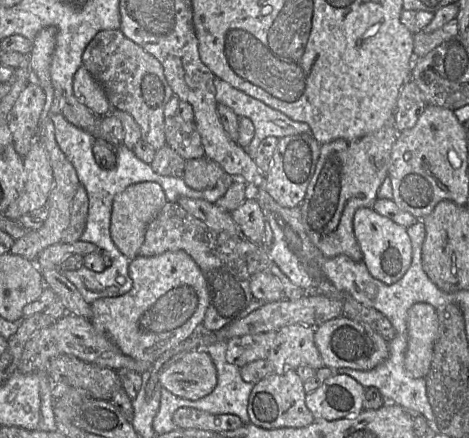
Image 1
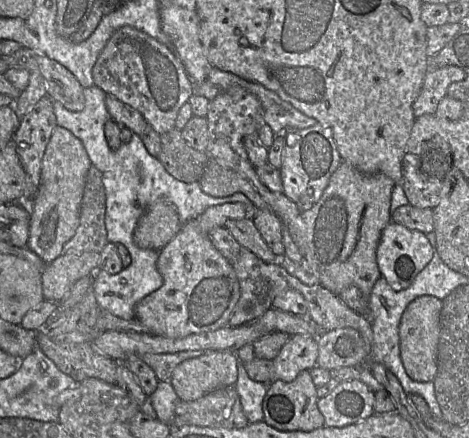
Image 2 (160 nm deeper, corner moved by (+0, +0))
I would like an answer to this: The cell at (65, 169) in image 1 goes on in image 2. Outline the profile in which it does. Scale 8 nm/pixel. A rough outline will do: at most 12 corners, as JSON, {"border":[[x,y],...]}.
{"border":[[56,125],[28,201],[46,264],[76,232],[91,161]]}

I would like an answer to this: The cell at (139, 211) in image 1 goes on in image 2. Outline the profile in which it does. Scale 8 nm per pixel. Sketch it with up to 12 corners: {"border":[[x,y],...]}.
{"border":[[165,199],[150,203],[133,233],[143,249],[161,250],[181,229]]}

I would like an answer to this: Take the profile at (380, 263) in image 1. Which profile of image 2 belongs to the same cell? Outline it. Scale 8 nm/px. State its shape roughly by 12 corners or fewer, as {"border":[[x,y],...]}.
{"border":[[391,221],[377,264],[392,289],[411,286],[433,258],[426,234]]}

